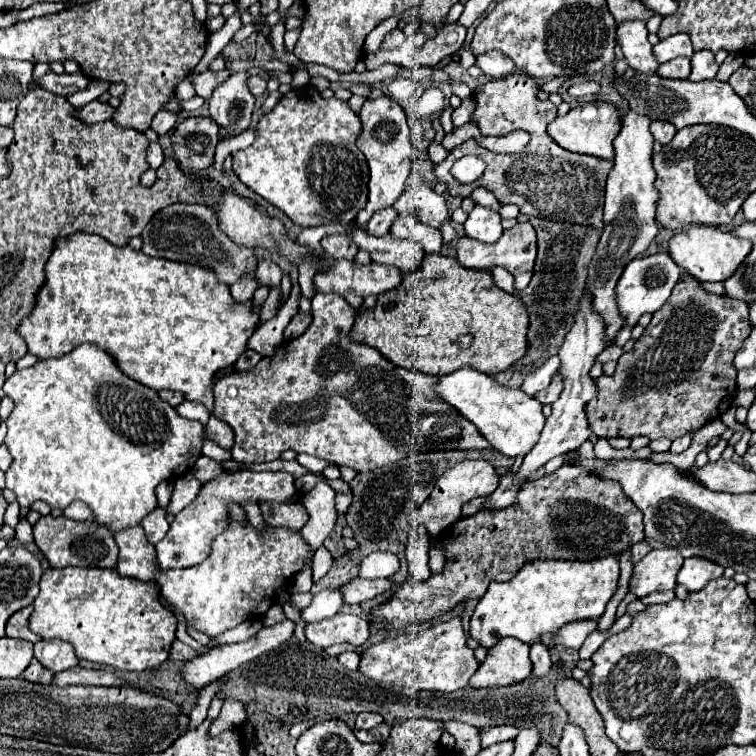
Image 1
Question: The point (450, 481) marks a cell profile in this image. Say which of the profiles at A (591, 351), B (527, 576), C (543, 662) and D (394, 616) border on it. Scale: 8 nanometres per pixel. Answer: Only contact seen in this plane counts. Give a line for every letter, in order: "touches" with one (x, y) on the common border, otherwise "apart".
A: touches (495, 489)
B: apart
C: apart
D: touches (447, 526)

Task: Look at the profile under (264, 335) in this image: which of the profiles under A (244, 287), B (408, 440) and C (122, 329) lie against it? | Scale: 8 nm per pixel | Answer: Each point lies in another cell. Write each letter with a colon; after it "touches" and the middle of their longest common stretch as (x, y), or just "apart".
A: apart
B: touches (275, 352)
C: touches (249, 338)

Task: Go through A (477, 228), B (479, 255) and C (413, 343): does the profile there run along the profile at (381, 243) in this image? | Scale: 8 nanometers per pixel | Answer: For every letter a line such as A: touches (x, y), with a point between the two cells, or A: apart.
A: apart
B: apart
C: touches (419, 266)

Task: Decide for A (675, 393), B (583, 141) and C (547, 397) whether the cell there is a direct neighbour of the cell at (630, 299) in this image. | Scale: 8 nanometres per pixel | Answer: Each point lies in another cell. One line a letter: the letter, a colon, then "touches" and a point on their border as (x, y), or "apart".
A: touches (667, 298)
B: apart
C: apart

